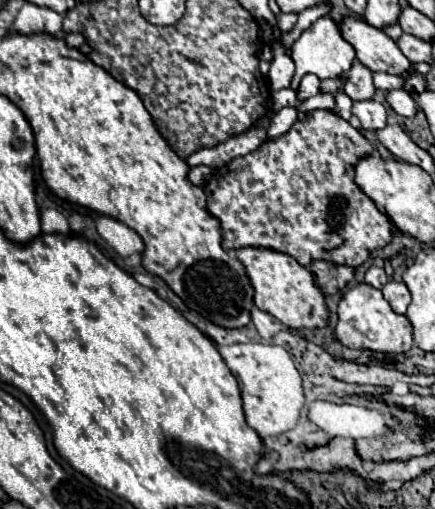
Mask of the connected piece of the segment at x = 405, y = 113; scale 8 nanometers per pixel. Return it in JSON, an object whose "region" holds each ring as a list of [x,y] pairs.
{"region":[[[399,89],[399,91],[389,91],[389,93],[387,93],[387,101],[389,101],[389,105],[395,109],[395,113],[401,115],[401,117],[411,119],[411,117],[417,115],[417,105],[415,105],[415,101],[413,101],[411,95],[409,95],[407,91],[403,91],[403,89]]]}

